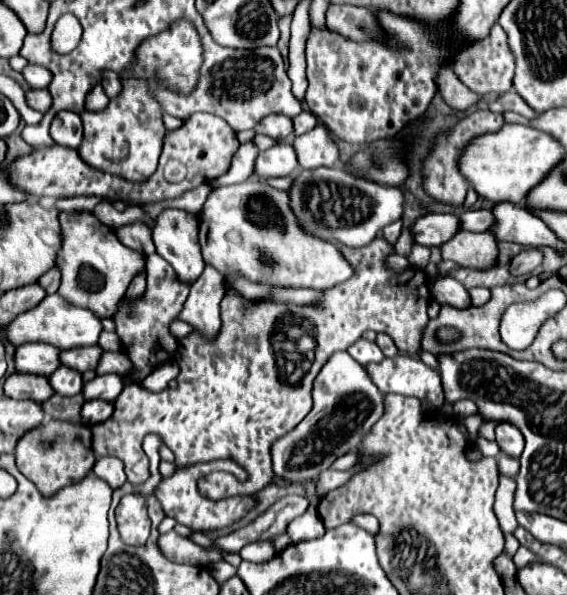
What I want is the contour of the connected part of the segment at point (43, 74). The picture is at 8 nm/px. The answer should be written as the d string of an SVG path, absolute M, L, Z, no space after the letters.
M27 65L23 69L23 77L25 81L33 87L33 89L41 89L41 87L47 87L49 81L53 79L53 75L49 73L49 69L41 67L41 65Z

